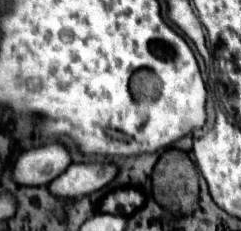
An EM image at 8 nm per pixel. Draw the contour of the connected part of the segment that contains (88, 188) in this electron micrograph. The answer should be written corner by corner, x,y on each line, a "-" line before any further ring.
70,164
66,172
54,178
48,186
58,198
82,198
104,188
114,176
114,164

